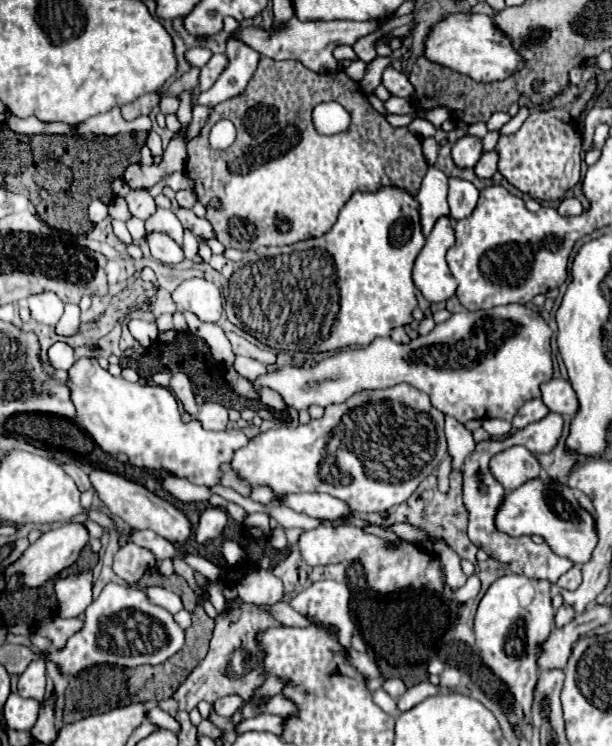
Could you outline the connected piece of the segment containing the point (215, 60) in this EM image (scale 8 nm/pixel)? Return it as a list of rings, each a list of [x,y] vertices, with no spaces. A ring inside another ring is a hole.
[[[220,53],[220,55],[214,55],[214,57],[200,69],[198,87],[192,91],[192,107],[196,105],[198,95],[200,95],[202,91],[210,89],[210,87],[216,83],[216,79],[218,79],[220,73],[226,69],[226,65],[228,65],[228,57],[226,57],[224,53]]]

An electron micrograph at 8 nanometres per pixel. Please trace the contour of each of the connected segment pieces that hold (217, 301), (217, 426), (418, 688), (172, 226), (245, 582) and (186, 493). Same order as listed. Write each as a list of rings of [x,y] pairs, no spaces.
[[[204,277],[182,281],[174,289],[172,299],[180,309],[194,313],[204,323],[216,323],[224,311],[220,289]]]
[[[204,403],[200,407],[200,413],[198,413],[198,421],[204,429],[210,429],[210,431],[222,431],[226,429],[226,423],[229,421],[228,409],[222,407],[220,403]]]
[[[430,683],[414,685],[414,687],[406,689],[406,693],[398,699],[398,709],[400,709],[400,711],[408,711],[408,709],[412,709],[414,705],[418,705],[420,701],[424,701],[426,697],[436,695],[436,693],[438,693],[438,687],[436,687],[436,685],[430,685]]]
[[[158,207],[156,213],[146,219],[146,227],[150,227],[150,231],[160,231],[160,233],[166,233],[168,237],[172,237],[176,243],[182,245],[182,235],[184,235],[184,227],[182,223],[178,221],[178,217],[174,215],[172,209],[162,209]]]
[[[256,569],[238,583],[238,597],[244,603],[274,603],[284,599],[284,587],[272,571]]]
[[[166,477],[164,479],[164,489],[170,491],[174,497],[178,497],[180,501],[186,501],[186,503],[192,503],[192,501],[208,501],[210,499],[210,487],[202,487],[202,485],[194,485],[186,479],[180,479],[180,477]]]

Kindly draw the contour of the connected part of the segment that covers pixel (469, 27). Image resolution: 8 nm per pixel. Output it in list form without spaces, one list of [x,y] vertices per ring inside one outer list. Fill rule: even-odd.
[[[456,13],[440,21],[426,39],[426,57],[484,83],[508,79],[524,67],[524,59],[512,47],[512,41],[496,27],[494,19],[478,13]]]

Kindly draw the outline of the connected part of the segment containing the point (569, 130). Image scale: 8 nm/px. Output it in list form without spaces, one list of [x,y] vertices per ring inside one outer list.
[[[566,109],[532,111],[516,133],[500,137],[496,151],[500,155],[498,171],[516,189],[528,193],[530,197],[542,203],[560,201],[566,195],[566,191],[580,181],[582,137],[576,131],[572,117]]]

